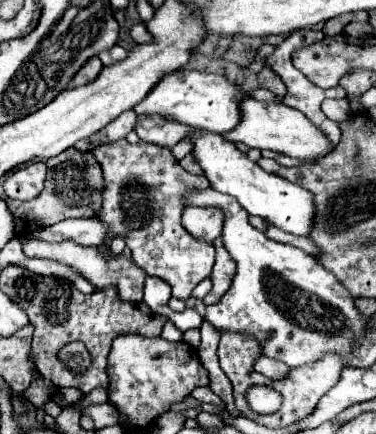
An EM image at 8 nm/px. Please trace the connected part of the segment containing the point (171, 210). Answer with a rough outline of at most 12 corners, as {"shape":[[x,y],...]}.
{"shape":[[169,148],[91,150],[101,220],[133,260],[189,300],[215,248],[181,226],[181,192],[207,188]]}

